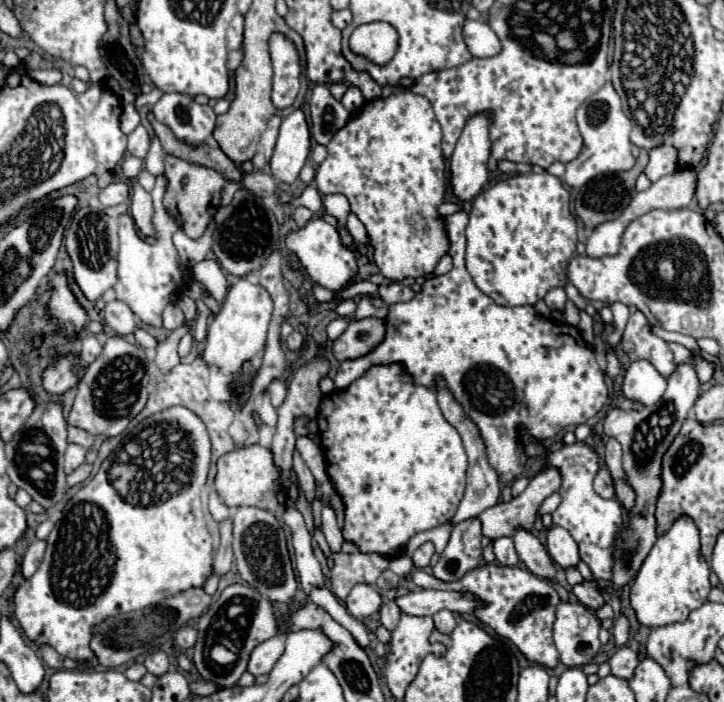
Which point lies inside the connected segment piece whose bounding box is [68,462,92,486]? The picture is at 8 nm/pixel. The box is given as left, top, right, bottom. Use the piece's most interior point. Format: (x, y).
(80, 474)

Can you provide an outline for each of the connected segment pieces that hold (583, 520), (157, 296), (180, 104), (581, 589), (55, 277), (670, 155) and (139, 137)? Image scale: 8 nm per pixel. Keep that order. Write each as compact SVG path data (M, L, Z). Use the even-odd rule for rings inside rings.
M584 442L572 446L562 446L558 452L548 452L548 466L558 468L562 474L562 504L554 510L552 520L558 526L564 526L580 548L580 558L590 566L592 574L598 580L612 578L614 564L614 540L622 528L622 508L616 500L604 500L592 490L594 474L598 472L598 454Z
M158 176L156 178L156 186L152 192L154 198L154 226L156 226L156 240L154 244L142 240L136 232L136 224L132 220L130 214L122 214L118 216L120 222L120 252L118 252L118 282L114 286L116 290L116 298L126 302L132 312L144 322L144 324L152 324L152 326L162 326L162 310L176 300L176 292L180 288L184 288L184 278L178 270L180 266L180 258L178 252L172 244L172 234L178 230L178 224L174 222L174 218L166 212L166 208L162 206L162 196L166 190L166 178Z
M164 94L152 108L156 120L170 126L178 140L194 144L202 144L208 136L212 136L216 126L216 114L210 106L196 104L186 94Z
M584 580L584 582L580 582L580 584L576 584L576 586L572 588L572 592L574 592L574 596L576 596L584 606L588 606L588 608L592 608L592 610L596 610L596 608L600 608L600 606L604 604L604 598L600 596L598 582L596 582L596 580Z
M50 274L50 280L52 280L52 298L48 302L48 310L54 318L60 320L62 330L68 336L74 336L78 330L86 328L88 324L86 312L70 292L64 274Z
M658 146L650 150L650 160L644 168L644 174L648 176L650 182L660 180L662 176L666 176L668 172L676 172L678 164L676 164L676 150L670 146Z
M138 126L134 132L128 134L128 152L136 158L146 158L150 148L150 136L144 126Z

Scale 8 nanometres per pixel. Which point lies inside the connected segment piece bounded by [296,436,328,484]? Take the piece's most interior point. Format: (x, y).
(312, 455)

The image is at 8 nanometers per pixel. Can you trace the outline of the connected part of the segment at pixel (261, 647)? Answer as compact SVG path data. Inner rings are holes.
M280 636L270 638L270 642L258 644L250 656L248 672L254 676L268 674L274 668L274 664L278 662L278 658L282 656L282 652L284 652L284 640Z

